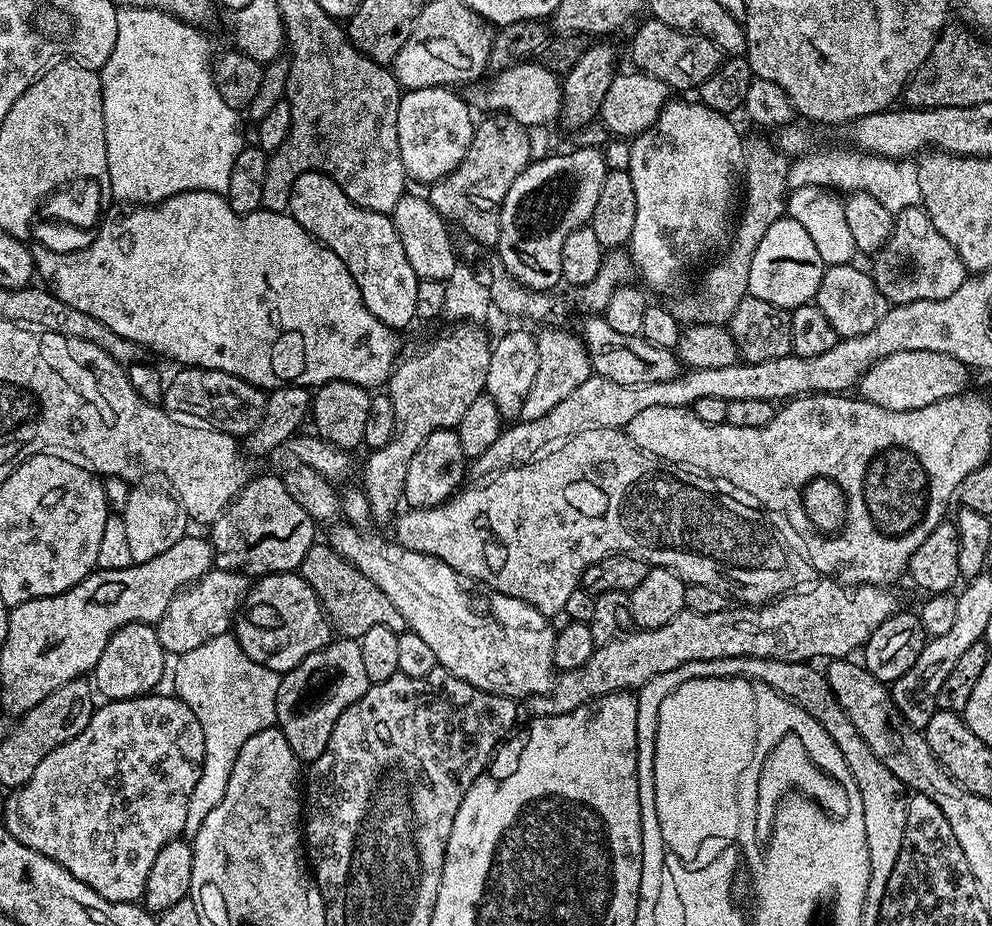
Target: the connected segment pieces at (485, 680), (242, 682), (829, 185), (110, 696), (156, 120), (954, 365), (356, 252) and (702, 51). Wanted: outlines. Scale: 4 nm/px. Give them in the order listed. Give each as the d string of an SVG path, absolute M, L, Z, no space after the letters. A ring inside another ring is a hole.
M347 522L333 523L331 528L327 543L343 560L362 570L362 574L394 602L407 631L418 634L418 638L429 644L439 667L454 674L454 678L462 678L462 682L470 682L470 686L478 690L499 696L527 698L552 691L556 628L548 625L551 624L549 617L521 600L511 601L512 624L499 624L488 616L479 616L460 589L461 577L437 556L415 552L392 538L383 540L375 534L363 536Z
M232 634L210 638L210 642L202 642L202 646L194 650L179 653L177 660L180 661L176 669L170 672L170 680L172 676L172 684L176 687L174 694L194 710L194 718L198 718L206 738L202 774L198 774L198 782L188 795L183 835L191 838L198 834L206 814L222 802L238 750L242 750L254 734L276 724L276 695L282 676L250 659Z
M852 148L816 151L795 157L789 163L787 170L789 191L812 185L844 194L864 192L876 198L886 210L893 214L904 209L915 208L922 202L917 163L911 159L886 159L884 156L874 156Z
M127 624L122 626L106 642L106 650L102 650L102 658L98 658L94 669L94 688L104 695L105 701L132 700L136 696L146 696L157 691L160 679L165 679L164 659L166 653L162 642L158 642L158 634L151 624Z
M121 8L116 13L118 18L118 38L114 38L114 50L110 50L110 58L106 58L103 68L99 69L102 82L102 114L106 122L106 162L110 174L111 195L117 196L124 206L151 206L161 204L166 198L177 196L183 192L218 192L227 193L230 186L230 170L234 170L234 162L240 151L246 147L244 132L240 129L241 113L235 108L226 106L216 92L216 84L212 80L214 51L212 44L203 36L201 29L195 24L187 24L177 16L166 14L153 8Z
M902 350L882 358L862 374L858 396L886 410L922 410L922 406L961 395L967 389L964 387L968 384L968 375L968 365L950 354L938 354L934 350Z
M307 172L294 182L288 212L312 237L325 244L350 270L366 310L386 326L403 330L416 320L414 301L418 299L419 278L410 267L406 250L398 238L398 230L392 225L391 215L371 212L346 198L334 182L321 172Z
M651 18L645 20L645 24L632 36L632 60L636 63L633 65L639 71L644 72L647 76L658 78L672 90L676 90L676 88L696 90L699 89L702 82L706 82L706 78L710 78L710 74L714 74L714 70L718 70L718 66L722 62L722 54L718 50L718 46L714 46L714 42L697 36L695 32L679 32L657 20Z

